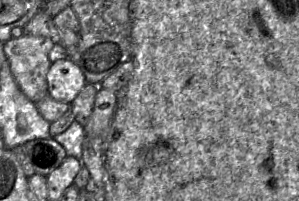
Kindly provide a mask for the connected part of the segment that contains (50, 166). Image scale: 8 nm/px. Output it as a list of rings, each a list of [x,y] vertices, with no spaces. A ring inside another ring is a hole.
[[[54,138],[35,139],[24,144],[32,162],[35,174],[48,176],[66,158],[63,146]]]

